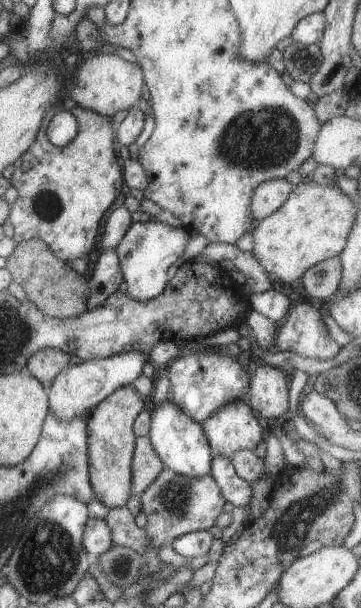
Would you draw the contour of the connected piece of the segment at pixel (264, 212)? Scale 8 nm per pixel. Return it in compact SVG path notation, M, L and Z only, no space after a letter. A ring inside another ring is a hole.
M276 178L262 182L255 190L251 199L253 218L256 222L266 219L272 215L279 207L282 207L293 185L286 178Z

